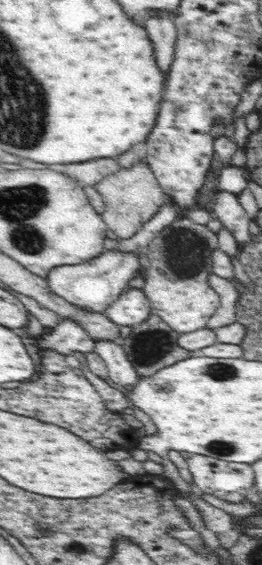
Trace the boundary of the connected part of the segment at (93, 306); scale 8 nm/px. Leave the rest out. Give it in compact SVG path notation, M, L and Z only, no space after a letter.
M119 250L104 251L96 258L83 262L82 264L64 265L53 268L53 271L49 272L45 280L49 284L51 291L55 292L55 294L67 302L82 309L88 308L89 311L105 313L105 310L118 299L118 296L129 288L130 281L136 278L140 270L139 256L137 253L138 252L120 252Z

